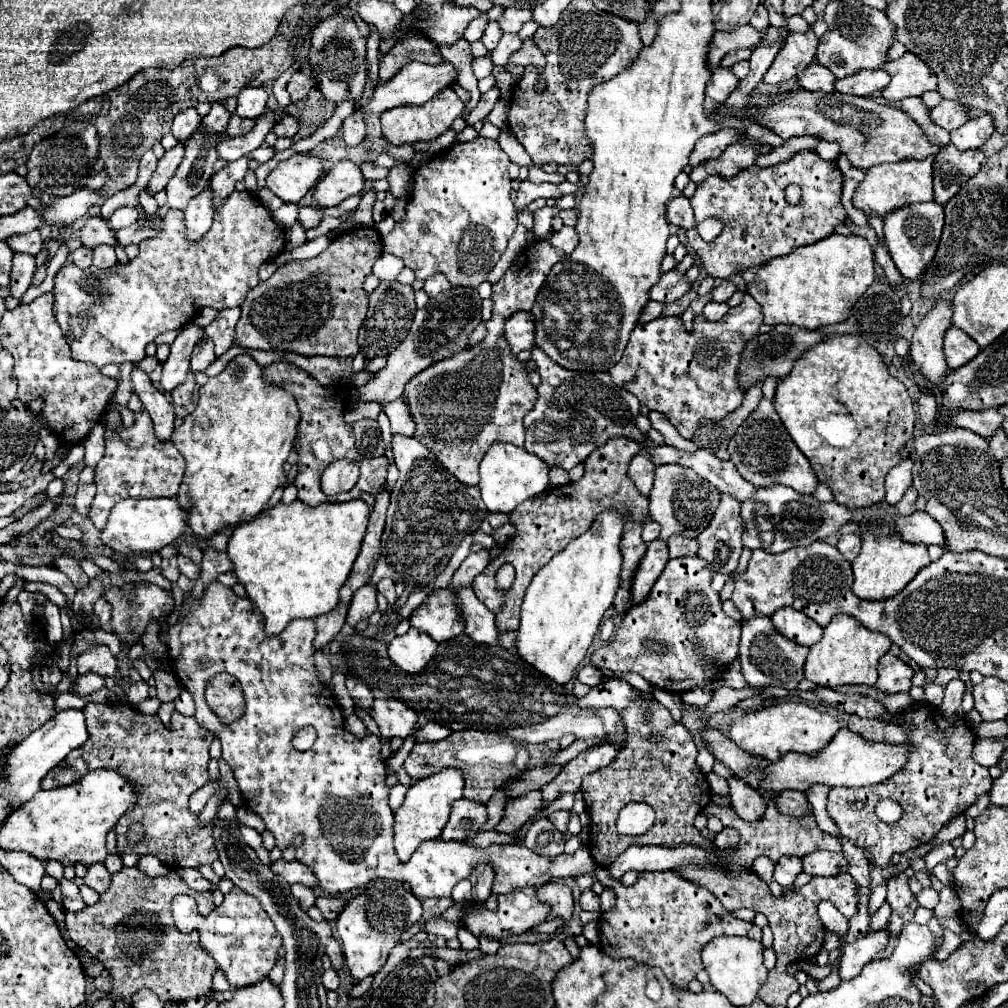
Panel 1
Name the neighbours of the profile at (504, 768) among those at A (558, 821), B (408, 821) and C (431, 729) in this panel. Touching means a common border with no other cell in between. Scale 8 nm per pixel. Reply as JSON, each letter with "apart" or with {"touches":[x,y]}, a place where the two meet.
{"A":"apart","B":{"touches":[441,771]},"C":{"touches":[434,740]}}

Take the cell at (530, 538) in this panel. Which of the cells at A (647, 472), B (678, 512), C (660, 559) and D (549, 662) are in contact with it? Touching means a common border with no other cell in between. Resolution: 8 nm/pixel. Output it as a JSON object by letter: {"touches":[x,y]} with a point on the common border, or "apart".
{"A":{"touches":[632,478]},"B":{"touches":[647,505]},"C":{"touches":[635,573]},"D":{"touches":[568,543]}}

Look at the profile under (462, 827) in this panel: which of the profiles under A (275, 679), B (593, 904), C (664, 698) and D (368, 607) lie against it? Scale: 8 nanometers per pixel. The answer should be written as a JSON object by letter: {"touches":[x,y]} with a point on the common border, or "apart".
{"A":{"touches":[449,840]},"B":"apart","C":"apart","D":"apart"}

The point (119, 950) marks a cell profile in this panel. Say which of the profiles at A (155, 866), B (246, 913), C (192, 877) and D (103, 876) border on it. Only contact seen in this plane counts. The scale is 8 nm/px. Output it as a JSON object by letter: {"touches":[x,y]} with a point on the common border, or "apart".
{"A":{"touches":[148,875]},"B":{"touches":[206,951]},"C":{"touches":[181,879]},"D":{"touches":[108,886]}}

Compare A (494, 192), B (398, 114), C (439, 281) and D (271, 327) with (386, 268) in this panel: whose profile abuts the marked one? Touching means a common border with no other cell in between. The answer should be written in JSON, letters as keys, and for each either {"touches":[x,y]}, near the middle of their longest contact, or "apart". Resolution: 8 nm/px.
{"A":{"touches":[395,255]},"B":"apart","C":"apart","D":{"touches":[375,261]}}

